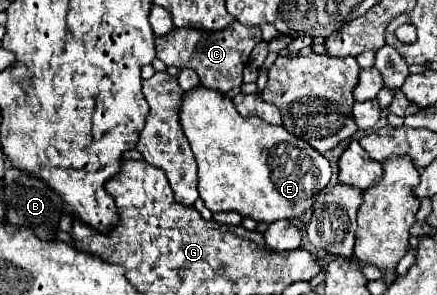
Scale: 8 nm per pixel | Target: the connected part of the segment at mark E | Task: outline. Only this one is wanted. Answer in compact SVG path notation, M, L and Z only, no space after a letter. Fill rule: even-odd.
M197 87L183 97L181 125L191 145L195 161L199 165L199 195L211 213L237 211L243 217L251 217L257 223L273 223L277 219L301 217L315 201L317 193L325 189L331 179L331 165L303 139L291 135L281 125L267 125L259 117L243 119L229 97L205 87Z

